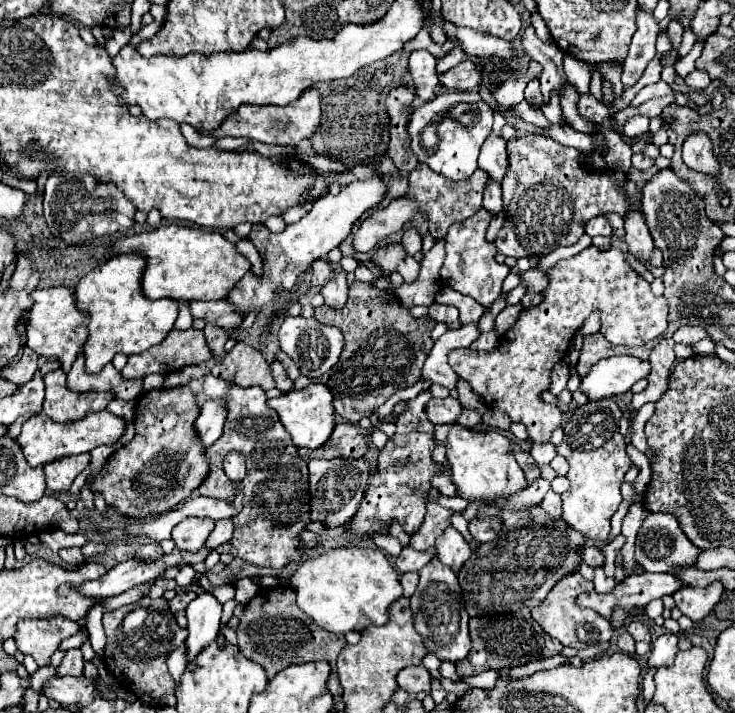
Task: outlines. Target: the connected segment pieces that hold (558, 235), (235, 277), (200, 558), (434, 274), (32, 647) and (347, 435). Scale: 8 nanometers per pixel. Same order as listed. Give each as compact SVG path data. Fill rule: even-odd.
M530 134L530 137L524 135L507 141L506 147L508 172L502 182L506 220L504 220L504 226L496 238L496 248L504 256L540 258L558 246L570 246L584 234L584 224L590 218L600 216L600 214L608 214L608 212L616 212L620 216L624 216L626 210L630 208L628 198L642 198L640 190L630 180L624 182L624 188L626 188L626 196L624 196L610 174L586 174L578 162L580 152L576 148L560 146L552 138L534 136L534 134Z
M168 224L152 232L142 232L132 238L116 240L110 248L110 256L140 252L148 264L142 276L142 290L148 298L172 298L172 300L224 300L226 294L250 272L252 264L242 256L232 242L220 232L194 230L188 226Z
M202 546L202 550L198 550L194 554L182 554L182 550L174 548L172 554L164 554L162 558L158 558L158 562L128 560L128 562L122 562L122 564L110 568L100 580L84 582L80 586L80 590L82 590L82 594L98 596L98 598L118 596L118 594L122 594L138 584L144 584L148 580L162 576L172 566L182 568L182 566L194 566L198 562L204 562L210 552L212 550L206 546Z
M438 238L434 248L426 252L422 260L422 270L418 280L413 283L404 283L394 291L400 304L406 308L412 308L416 304L430 306L435 301L436 292L438 292L440 281L440 268L444 262L444 238Z
M62 616L24 618L22 622L18 622L14 640L22 654L32 656L38 666L48 666L50 656L58 650L60 642L68 636L74 636L78 630L78 622Z
M336 424L332 436L318 450L298 448L302 460L312 458L362 458L368 450L366 438L360 434L358 426L352 424Z

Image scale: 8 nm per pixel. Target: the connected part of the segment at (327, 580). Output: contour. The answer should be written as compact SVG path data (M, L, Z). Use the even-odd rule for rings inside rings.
M334 548L322 556L306 560L290 578L290 586L296 590L298 608L320 628L336 634L362 634L368 626L386 624L390 604L402 598L398 572L378 548Z

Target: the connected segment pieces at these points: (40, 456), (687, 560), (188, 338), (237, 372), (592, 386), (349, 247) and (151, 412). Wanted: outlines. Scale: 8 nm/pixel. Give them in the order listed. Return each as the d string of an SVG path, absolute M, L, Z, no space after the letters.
M108 410L90 412L82 420L60 422L60 424L54 422L52 418L46 418L46 414L36 414L22 426L22 432L18 436L18 444L22 446L28 464L32 468L36 468L36 466L48 464L48 462L64 458L64 456L90 452L90 450L94 450L96 446L102 446L102 444L114 444L116 440L120 440L124 436L124 430L126 430L124 418L114 416Z
M648 514L636 536L636 562L648 572L670 572L674 568L694 566L700 550L686 538L672 514Z
M172 330L162 344L130 356L121 374L126 380L134 380L152 372L176 372L190 364L208 362L210 358L214 358L214 354L208 348L202 330Z
M238 342L212 370L210 374L232 380L234 384L248 388L248 386L260 386L262 390L274 388L274 378L270 364L264 360L264 356L254 350L252 346L246 346L244 342Z
M610 356L592 366L588 376L582 378L580 390L584 390L590 400L618 396L628 392L640 378L646 378L650 370L648 360L644 362L634 356Z
M358 222L356 223L356 225L353 227L353 229L350 232L350 236L348 236L346 238L346 242L342 242L342 244L340 244L340 251L342 252L343 256L351 256L356 258L357 260L359 259L359 252L356 252L353 248L353 237L354 234L356 233L356 231L358 230Z
M188 386L170 390L152 390L136 398L136 436L130 444L116 450L104 470L92 478L92 490L102 492L104 500L114 500L122 514L146 518L174 510L180 502L206 480L206 448L194 434L194 422L200 414L196 396Z

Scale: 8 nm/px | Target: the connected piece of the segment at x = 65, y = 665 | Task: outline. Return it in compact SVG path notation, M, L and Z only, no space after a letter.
M80 648L68 650L62 664L58 666L58 676L82 676L84 672L84 660Z

